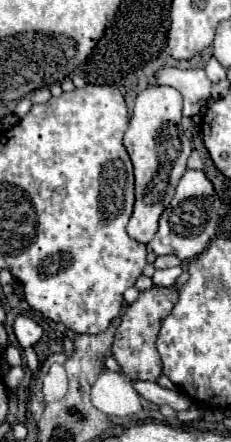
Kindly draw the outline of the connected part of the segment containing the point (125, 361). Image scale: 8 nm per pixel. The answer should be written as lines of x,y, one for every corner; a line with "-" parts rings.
152,286
150,290
140,292
138,300
134,304
130,304
130,308
126,310
126,314
122,318
122,324
116,330
116,340
114,340
112,352
114,352
116,362
122,366
124,374
130,380
156,382
158,376
162,374
162,362
160,362
160,356
158,356
158,350
156,350
154,342
156,342
156,336
158,336
162,320
170,314
170,310
176,304
176,300
178,300
176,290

